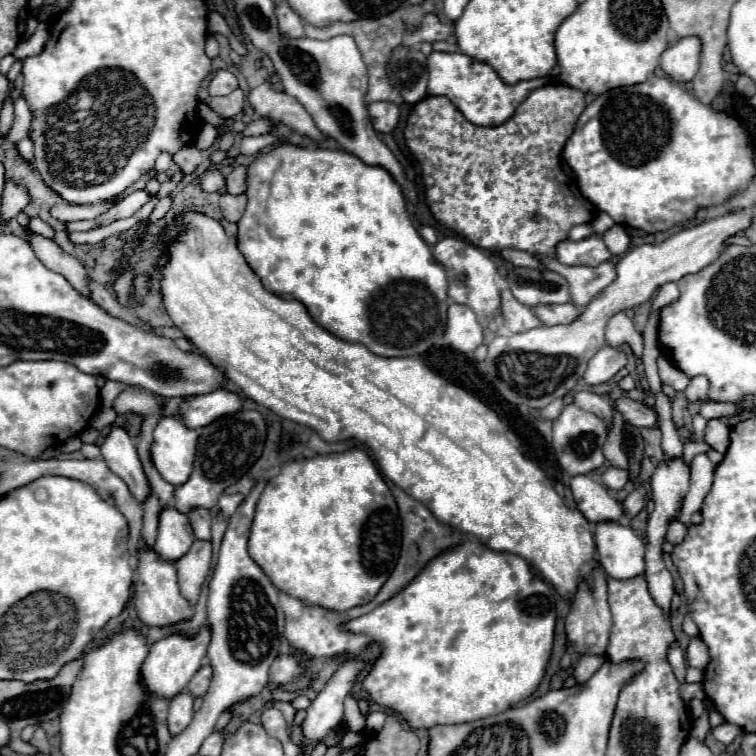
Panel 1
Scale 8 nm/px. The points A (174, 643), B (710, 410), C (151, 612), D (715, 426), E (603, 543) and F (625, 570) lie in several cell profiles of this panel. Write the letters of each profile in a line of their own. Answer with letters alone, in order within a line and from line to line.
A
B
C
D
E F

